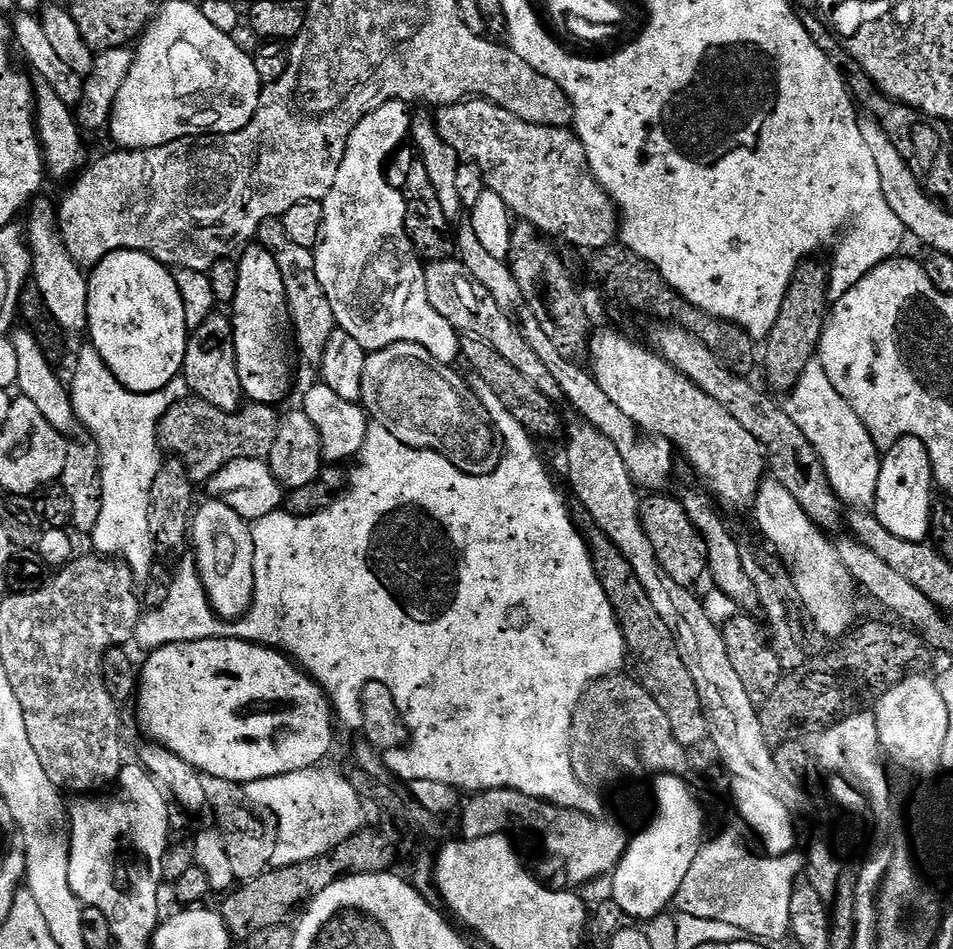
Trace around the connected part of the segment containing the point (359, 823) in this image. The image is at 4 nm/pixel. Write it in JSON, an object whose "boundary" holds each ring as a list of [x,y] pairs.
{"boundary":[[[322,766],[306,770],[288,772],[274,778],[258,779],[243,787],[249,805],[257,812],[264,831],[271,836],[268,848],[268,863],[271,868],[290,866],[298,862],[306,862],[310,858],[318,858],[334,846],[346,842],[354,833],[363,827],[363,799],[354,790],[347,777],[341,772],[328,770]]]}

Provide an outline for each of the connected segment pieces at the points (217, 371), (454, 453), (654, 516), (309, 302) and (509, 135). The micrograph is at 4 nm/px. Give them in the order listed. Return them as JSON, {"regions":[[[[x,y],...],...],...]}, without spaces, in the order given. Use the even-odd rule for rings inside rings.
{"regions":[[[[210,315],[206,322],[202,322],[202,326],[191,329],[182,375],[188,384],[189,393],[195,399],[210,402],[210,406],[223,412],[240,411],[245,395],[238,378],[232,322],[227,315]]],[[[395,344],[366,355],[366,366],[362,366],[362,394],[360,400],[369,417],[381,424],[398,442],[411,448],[425,448],[447,458],[451,464],[464,472],[479,469],[479,464],[492,452],[492,443],[498,436],[480,397],[468,389],[468,384],[456,373],[455,367],[439,364],[432,355],[417,344]]],[[[648,494],[640,502],[640,521],[646,530],[646,538],[650,538],[650,546],[654,546],[654,554],[658,554],[658,562],[678,586],[695,589],[700,579],[705,579],[708,570],[708,555],[704,539],[698,534],[694,522],[686,514],[683,503],[668,494]]],[[[283,219],[267,220],[260,224],[258,242],[274,256],[278,271],[282,274],[282,286],[286,286],[286,302],[288,312],[292,316],[292,331],[297,349],[304,351],[306,359],[312,366],[319,366],[322,354],[326,350],[326,342],[330,342],[330,334],[337,332],[334,309],[330,307],[330,298],[326,298],[326,290],[322,290],[322,282],[318,282],[315,251],[306,246],[298,246],[286,235]]],[[[479,98],[443,105],[434,119],[442,142],[479,170],[485,189],[498,194],[513,217],[532,224],[545,237],[557,236],[576,248],[605,248],[617,239],[616,205],[594,178],[586,150],[571,127],[531,124]]]]}

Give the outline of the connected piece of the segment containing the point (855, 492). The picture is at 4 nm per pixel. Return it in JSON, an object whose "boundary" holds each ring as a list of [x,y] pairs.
{"boundary":[[[819,359],[812,360],[806,370],[802,370],[802,378],[798,378],[792,391],[787,393],[786,400],[788,417],[794,426],[798,426],[798,430],[802,430],[806,442],[823,462],[837,498],[851,509],[871,509],[876,502],[880,473],[880,460],[876,456],[878,446],[867,426],[860,421],[858,414],[854,414],[850,402],[844,400],[838,390],[834,390]]]}

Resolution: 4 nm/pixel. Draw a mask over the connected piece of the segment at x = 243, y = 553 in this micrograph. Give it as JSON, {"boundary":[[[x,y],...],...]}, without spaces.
{"boundary":[[[221,500],[205,501],[190,520],[190,544],[196,547],[194,563],[216,615],[231,622],[247,616],[254,598],[254,538],[249,521],[230,510],[230,506]]]}

